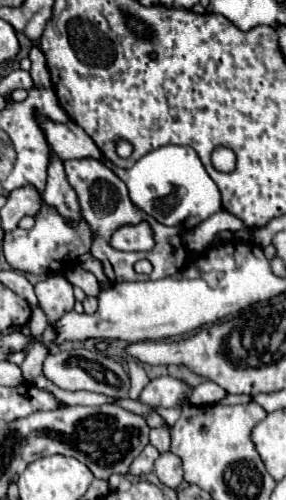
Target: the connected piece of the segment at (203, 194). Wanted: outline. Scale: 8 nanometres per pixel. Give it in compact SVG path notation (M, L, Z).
M181 145L159 147L143 155L129 169L119 169L105 157L101 161L127 185L133 207L151 215L161 225L177 227L183 233L183 231L195 229L207 217L221 211L219 189L211 181L203 163L197 159L197 153L191 147L181 147Z

